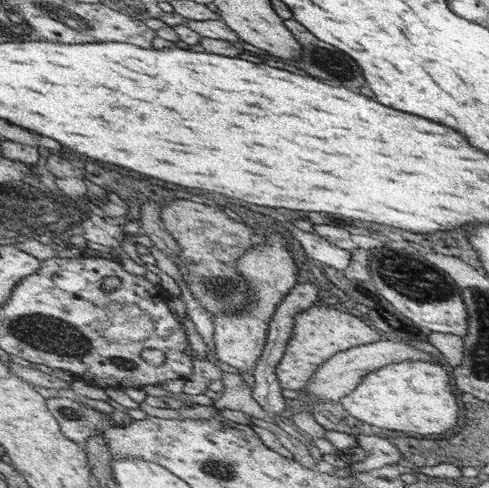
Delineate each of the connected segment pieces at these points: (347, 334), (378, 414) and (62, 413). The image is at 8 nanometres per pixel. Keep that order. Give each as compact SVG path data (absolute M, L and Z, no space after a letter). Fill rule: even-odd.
M312 306L294 317L294 326L291 330L291 338L285 348L284 357L278 362L275 369L281 388L300 390L307 386L310 377L326 360L333 358L337 353L349 350L352 346L362 346L380 340L380 336L368 328L358 318L344 314L334 308L322 308Z
M400 362L388 364L363 376L356 389L339 400L342 409L365 424L380 426L380 430L400 430L408 434L444 434L453 430L458 420L458 400L452 392L448 372L430 362Z
M64 397L47 398L48 411L59 424L64 436L82 444L93 433L115 426L114 421L92 408L84 408L78 402Z

